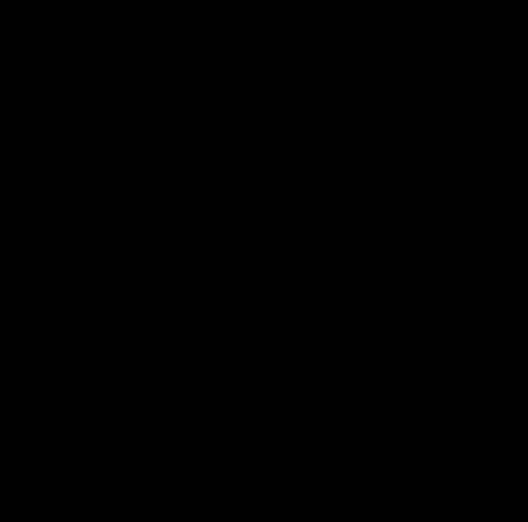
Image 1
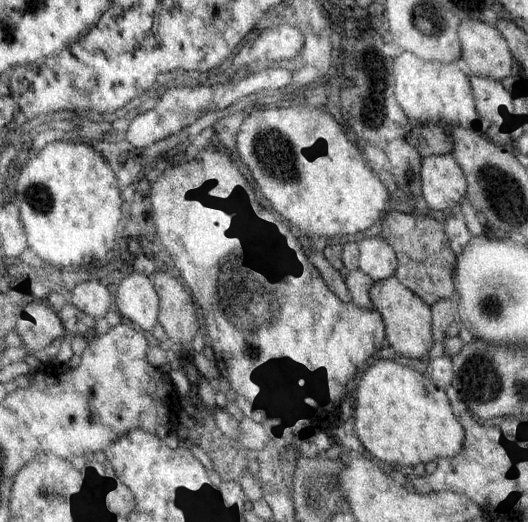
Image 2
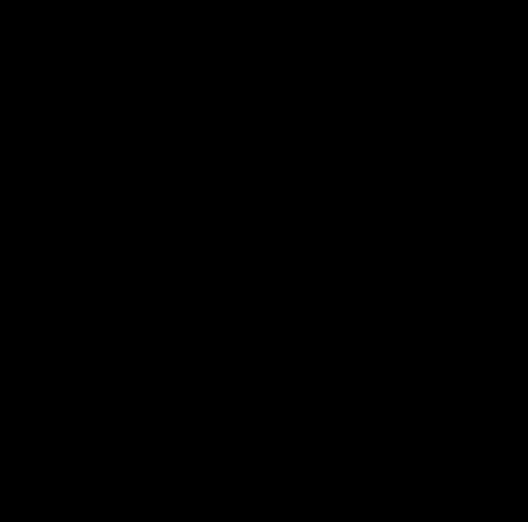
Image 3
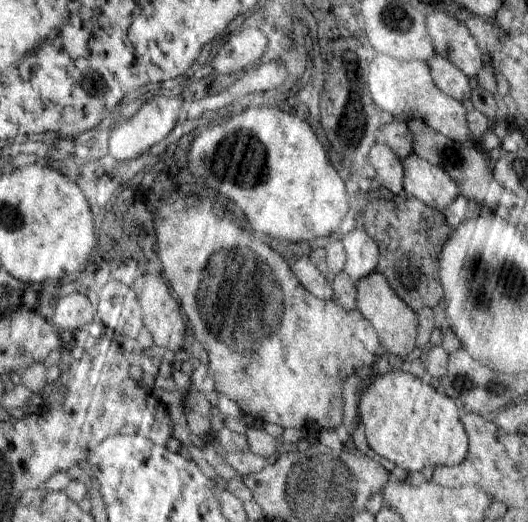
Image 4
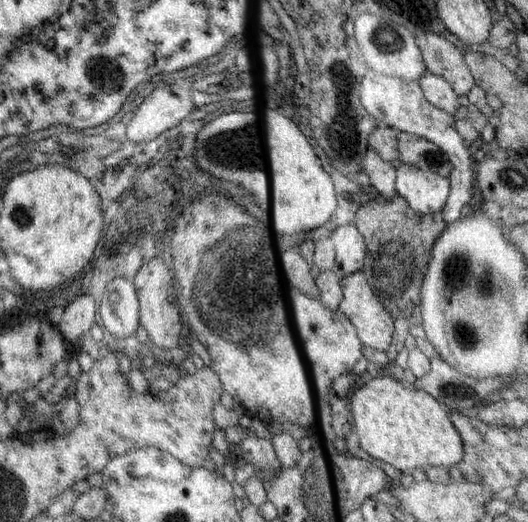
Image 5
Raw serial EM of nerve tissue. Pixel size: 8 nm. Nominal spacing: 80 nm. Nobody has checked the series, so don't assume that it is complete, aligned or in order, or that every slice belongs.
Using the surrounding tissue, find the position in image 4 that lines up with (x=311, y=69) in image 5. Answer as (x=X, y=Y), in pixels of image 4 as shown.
(x=328, y=62)

